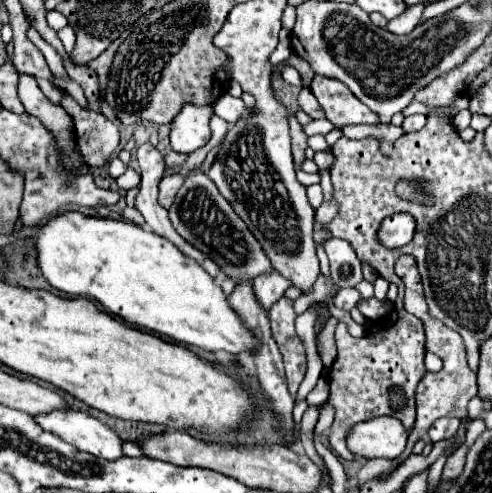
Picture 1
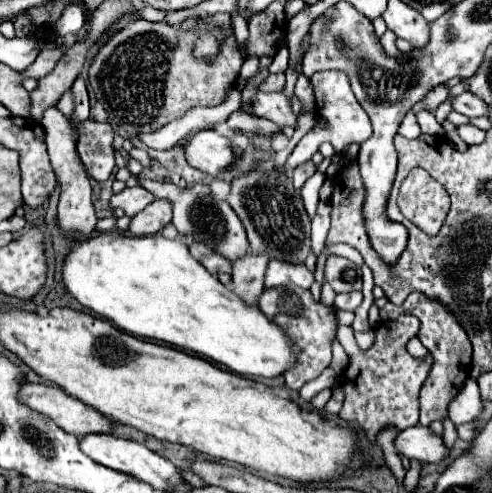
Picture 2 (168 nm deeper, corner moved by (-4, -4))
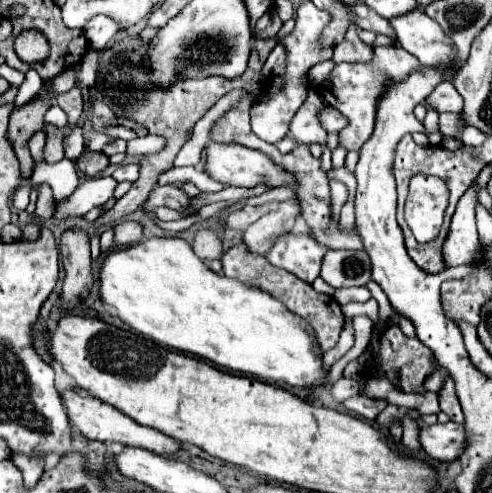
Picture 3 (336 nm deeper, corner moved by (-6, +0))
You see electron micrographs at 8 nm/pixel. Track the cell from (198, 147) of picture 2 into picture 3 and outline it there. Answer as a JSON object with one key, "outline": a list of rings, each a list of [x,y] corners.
{"outline":[[[210,143],[206,147],[206,173],[210,177],[214,177],[216,181],[224,183],[224,185],[234,185],[234,187],[246,187],[252,189],[256,185],[266,185],[266,187],[284,187],[284,185],[292,185],[296,183],[294,175],[288,173],[286,169],[282,169],[280,165],[276,165],[268,155],[242,147],[242,145],[234,145],[234,143]]]}

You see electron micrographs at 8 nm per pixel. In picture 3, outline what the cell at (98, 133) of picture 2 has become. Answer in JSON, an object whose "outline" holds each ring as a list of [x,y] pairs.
{"outline":[[[86,151],[78,163],[76,163],[78,171],[82,171],[84,175],[88,177],[94,177],[98,173],[102,173],[106,167],[108,167],[108,157],[104,153],[92,153],[92,151]]]}

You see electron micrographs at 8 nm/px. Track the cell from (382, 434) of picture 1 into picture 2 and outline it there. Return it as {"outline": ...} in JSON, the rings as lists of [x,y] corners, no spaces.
{"outline":[[[414,425],[400,431],[394,439],[394,449],[402,457],[416,459],[422,463],[440,463],[448,455],[442,437],[432,433],[430,427],[422,425]]]}

